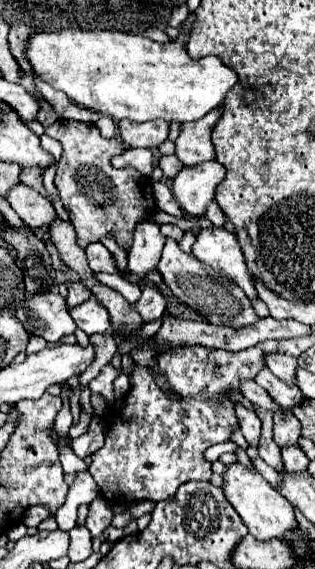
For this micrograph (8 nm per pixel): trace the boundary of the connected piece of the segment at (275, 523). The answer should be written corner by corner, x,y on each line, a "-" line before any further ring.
240,463
230,465
228,471
224,473
224,495
232,503
236,513
242,517
250,535
256,537
258,541
282,539
286,531
298,527
298,521
294,517
294,505
282,495
278,495
278,491
272,489
270,483
266,483
266,479
254,469
248,469

